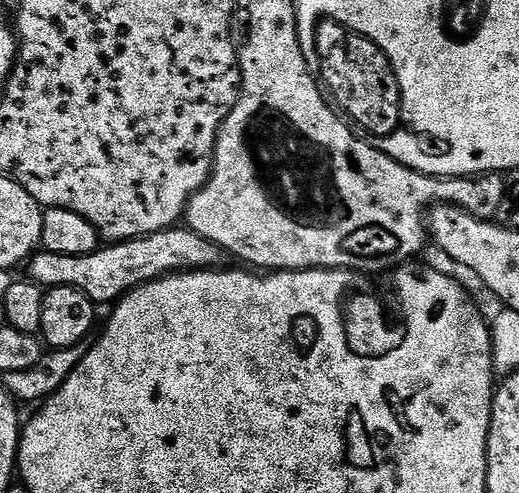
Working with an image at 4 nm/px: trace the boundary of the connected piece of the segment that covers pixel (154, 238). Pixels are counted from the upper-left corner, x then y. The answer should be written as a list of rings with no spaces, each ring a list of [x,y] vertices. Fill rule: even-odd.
[[[174,226],[164,228],[158,232],[152,232],[149,236],[140,236],[130,240],[119,240],[110,243],[108,246],[98,247],[96,252],[76,256],[75,254],[55,254],[44,250],[38,251],[36,255],[28,261],[27,272],[28,279],[34,284],[40,284],[42,288],[48,290],[51,288],[74,288],[87,298],[91,298],[94,304],[104,306],[112,305],[121,299],[127,292],[133,289],[149,284],[152,280],[158,280],[164,276],[172,276],[175,272],[203,272],[206,270],[225,270],[230,267],[231,257],[229,251],[199,234],[195,234],[188,226]]]

